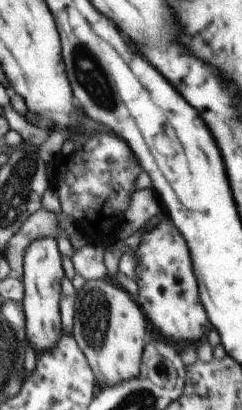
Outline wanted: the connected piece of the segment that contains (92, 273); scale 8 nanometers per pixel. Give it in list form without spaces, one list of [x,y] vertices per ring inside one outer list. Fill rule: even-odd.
[[[88,244],[75,251],[71,258],[75,274],[86,280],[109,279],[108,270],[104,265],[103,254],[105,247]]]

